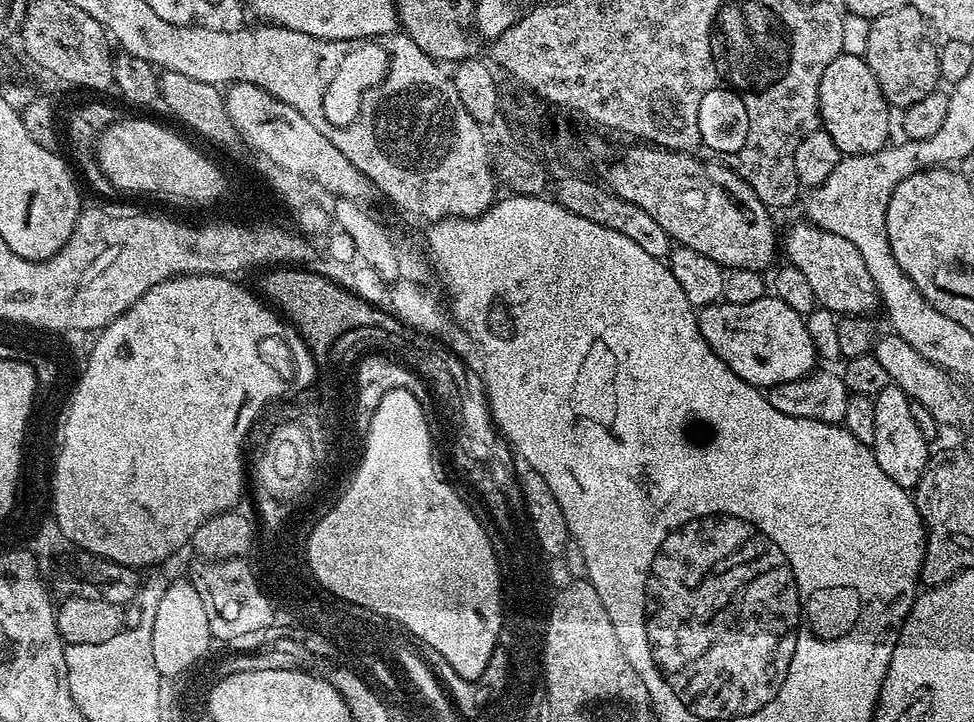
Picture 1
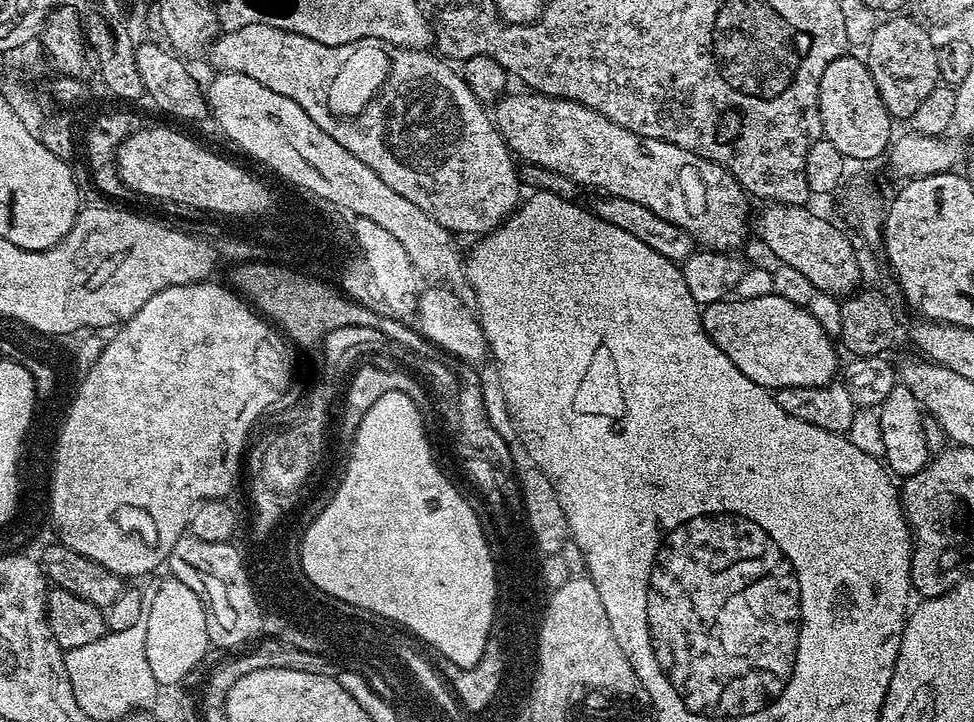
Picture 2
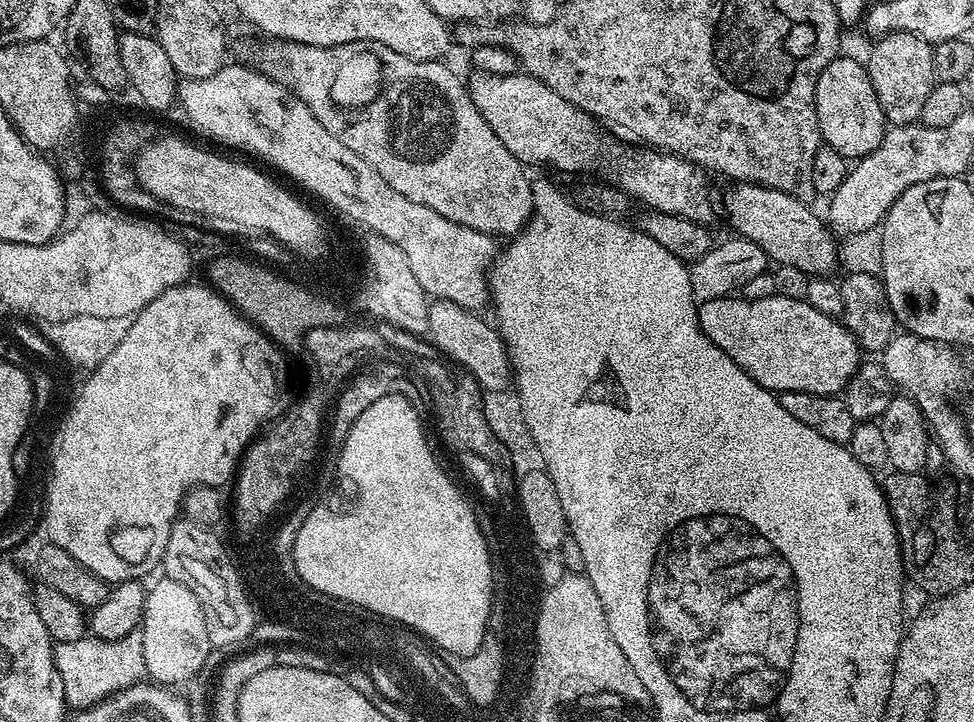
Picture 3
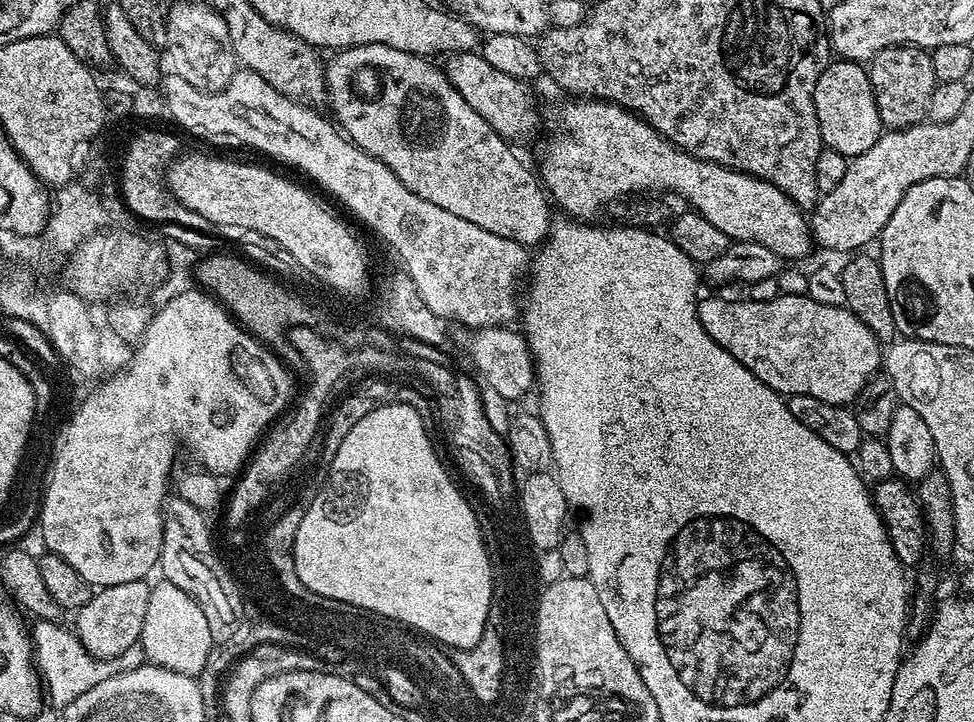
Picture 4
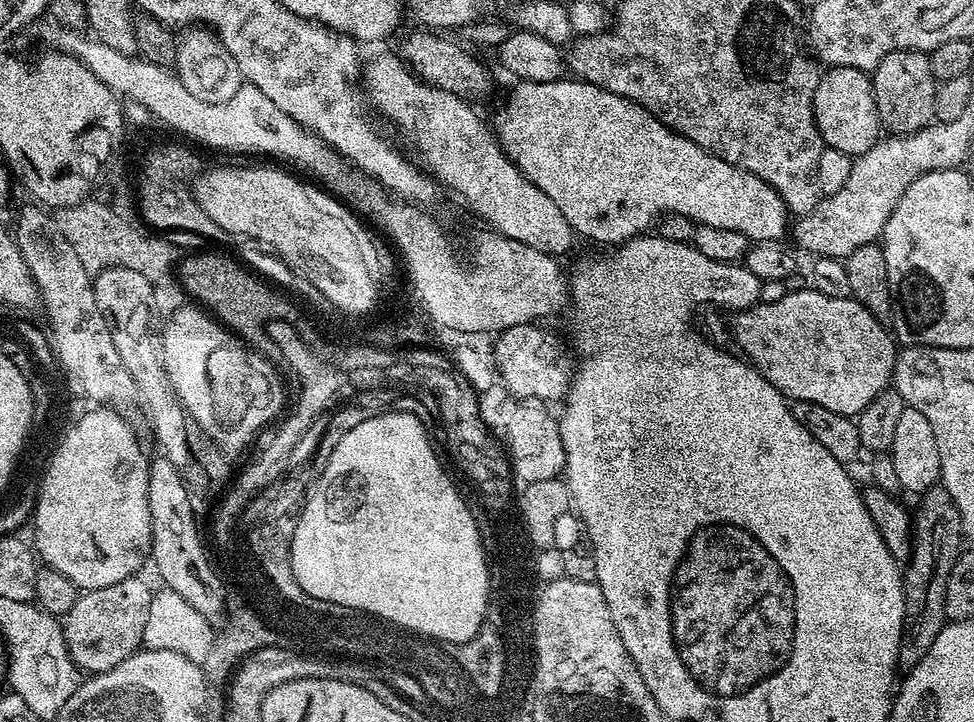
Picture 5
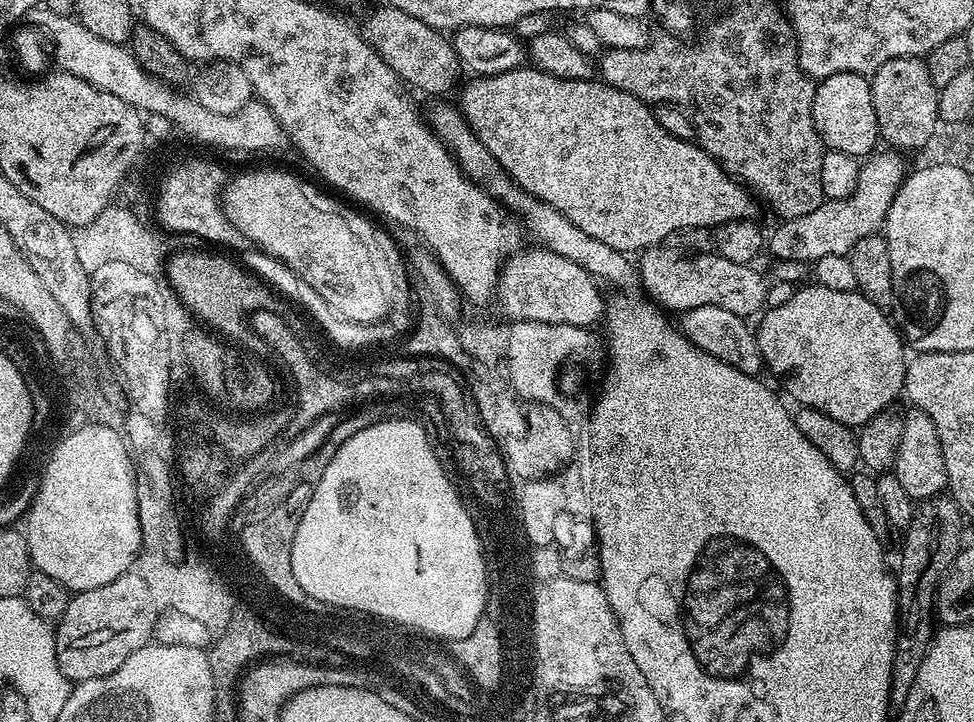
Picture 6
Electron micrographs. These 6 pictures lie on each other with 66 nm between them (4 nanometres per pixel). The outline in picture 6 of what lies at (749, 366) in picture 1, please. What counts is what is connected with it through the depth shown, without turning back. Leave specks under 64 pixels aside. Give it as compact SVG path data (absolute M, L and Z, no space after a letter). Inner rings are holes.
M812 282L797 287L790 302L768 308L764 314L760 325L754 328L758 350L767 371L772 371L780 379L781 386L797 400L797 405L822 410L822 414L830 414L830 418L856 430L885 408L895 405L896 399L901 399L908 369L908 360L904 356L906 341L889 313L874 306L870 298L857 291L826 290L826 286Z

